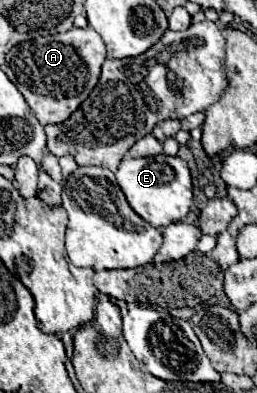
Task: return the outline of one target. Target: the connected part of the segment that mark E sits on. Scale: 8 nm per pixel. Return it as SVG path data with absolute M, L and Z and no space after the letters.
M158 154L154 158L126 156L116 170L116 180L122 192L126 194L126 200L132 206L132 210L154 228L180 222L192 208L192 176L188 164L178 156L166 154Z

